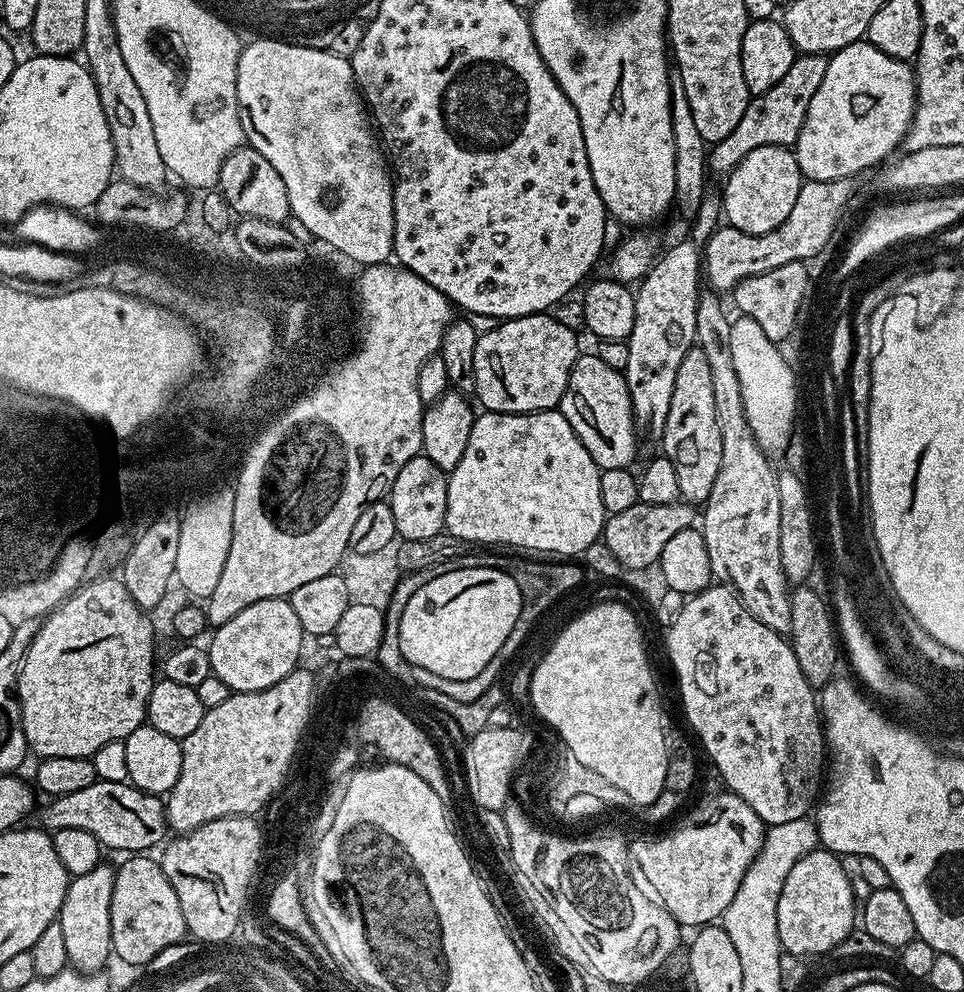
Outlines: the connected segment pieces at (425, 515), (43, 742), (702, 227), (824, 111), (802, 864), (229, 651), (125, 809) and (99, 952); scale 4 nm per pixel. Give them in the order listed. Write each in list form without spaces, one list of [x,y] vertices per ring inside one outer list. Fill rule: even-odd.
[[[426,455],[410,458],[402,470],[398,470],[398,478],[394,478],[390,495],[386,503],[392,508],[394,526],[400,540],[425,540],[441,535],[445,531],[446,494],[448,493],[448,477],[446,473]]]
[[[89,579],[67,600],[61,601],[55,609],[43,617],[38,634],[24,656],[24,663],[20,666],[20,679],[16,681],[16,695],[20,697],[22,730],[26,734],[29,749],[33,753],[37,752],[37,757],[40,758],[45,756],[50,758],[82,758],[83,756],[92,758],[95,752],[102,749],[102,746],[106,746],[107,743],[125,740],[131,732],[141,728],[146,720],[148,699],[154,683],[152,663],[156,660],[156,640],[152,637],[152,624],[144,617],[147,616],[145,609],[137,606],[134,598],[130,598],[123,579],[91,580]]]
[[[707,191],[697,218],[687,227],[688,237],[659,253],[656,263],[634,292],[634,330],[630,330],[626,341],[628,357],[623,374],[630,390],[636,431],[652,444],[659,445],[663,441],[678,366],[682,366],[682,358],[686,358],[696,344],[696,307],[702,291],[702,246],[721,227],[722,213],[721,193]]]
[[[867,39],[855,40],[850,46],[831,53],[826,74],[818,85],[814,98],[810,98],[806,122],[802,122],[802,130],[794,145],[801,177],[805,181],[846,180],[856,178],[859,172],[864,172],[867,168],[875,169],[893,155],[891,152],[896,147],[899,149],[903,145],[915,112],[916,73],[909,61],[895,60],[890,58],[890,54],[882,54],[882,50],[869,44]]]
[[[817,846],[810,854],[798,858],[786,874],[786,882],[782,882],[782,894],[778,894],[778,938],[780,947],[787,955],[820,956],[831,948],[836,948],[852,932],[852,927],[858,924],[858,901],[856,893],[852,891],[853,877],[848,876],[839,855],[828,851],[823,846]]]
[[[284,598],[254,602],[213,632],[212,644],[207,645],[212,675],[222,678],[232,692],[257,692],[274,686],[296,671],[301,663],[300,647],[306,643],[298,614]]]
[[[98,778],[74,794],[57,796],[47,803],[44,809],[39,809],[39,823],[45,829],[86,830],[89,834],[94,834],[94,838],[98,838],[105,849],[113,848],[116,852],[124,852],[123,854],[147,853],[152,850],[148,848],[154,847],[156,843],[159,845],[165,839],[164,832],[169,831],[165,801],[136,788],[130,782]]]
[[[102,862],[90,870],[90,874],[73,876],[69,879],[66,898],[60,907],[58,923],[66,937],[66,954],[71,967],[77,972],[96,974],[113,955],[110,934],[110,898],[114,896],[116,868]]]

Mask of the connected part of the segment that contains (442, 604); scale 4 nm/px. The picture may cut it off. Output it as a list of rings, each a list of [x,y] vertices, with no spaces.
[[[500,566],[451,571],[449,576],[432,580],[428,588],[420,588],[404,612],[404,628],[400,628],[400,640],[404,640],[404,652],[408,652],[409,665],[417,664],[430,674],[447,680],[469,680],[481,673],[482,668],[501,650],[514,624],[518,622],[526,597],[520,593],[520,584]]]

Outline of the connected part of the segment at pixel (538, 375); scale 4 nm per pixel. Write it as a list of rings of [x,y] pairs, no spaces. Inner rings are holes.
[[[541,314],[539,316],[520,316],[517,320],[506,320],[497,323],[497,328],[492,328],[488,333],[481,335],[476,341],[474,350],[474,378],[476,379],[475,399],[484,403],[483,407],[489,412],[546,412],[555,409],[564,397],[566,386],[570,382],[570,370],[576,365],[576,359],[582,355],[582,348],[576,339],[577,333],[571,332],[562,322],[558,322],[555,315]]]

